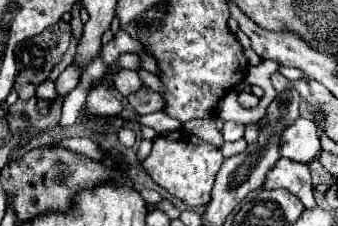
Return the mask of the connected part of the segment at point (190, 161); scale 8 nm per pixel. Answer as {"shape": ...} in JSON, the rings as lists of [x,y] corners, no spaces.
{"shape":[[[174,130],[166,134],[158,134],[154,140],[150,156],[142,162],[144,170],[150,174],[150,178],[166,188],[174,198],[182,200],[186,206],[206,206],[210,202],[210,190],[214,186],[216,174],[224,162],[224,156],[220,148],[216,148],[210,142],[204,142],[196,138],[194,134],[188,134],[186,130]]]}

